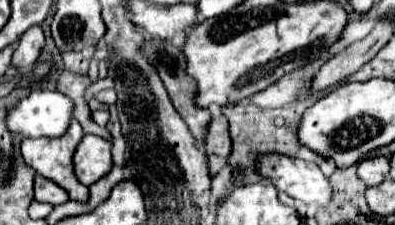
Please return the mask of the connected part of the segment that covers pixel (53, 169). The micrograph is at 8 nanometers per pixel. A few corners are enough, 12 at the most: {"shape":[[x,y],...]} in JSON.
{"shape":[[78,121],[58,139],[24,139],[22,157],[42,177],[86,201],[72,169]]}

